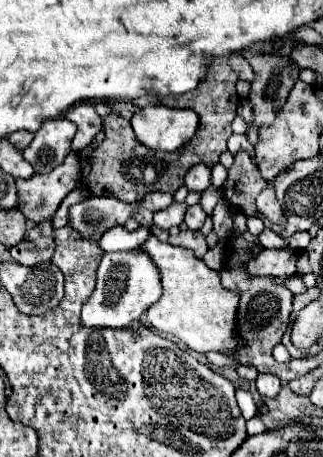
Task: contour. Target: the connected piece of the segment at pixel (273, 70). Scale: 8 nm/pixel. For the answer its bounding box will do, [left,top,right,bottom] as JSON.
[242,51,298,129]

